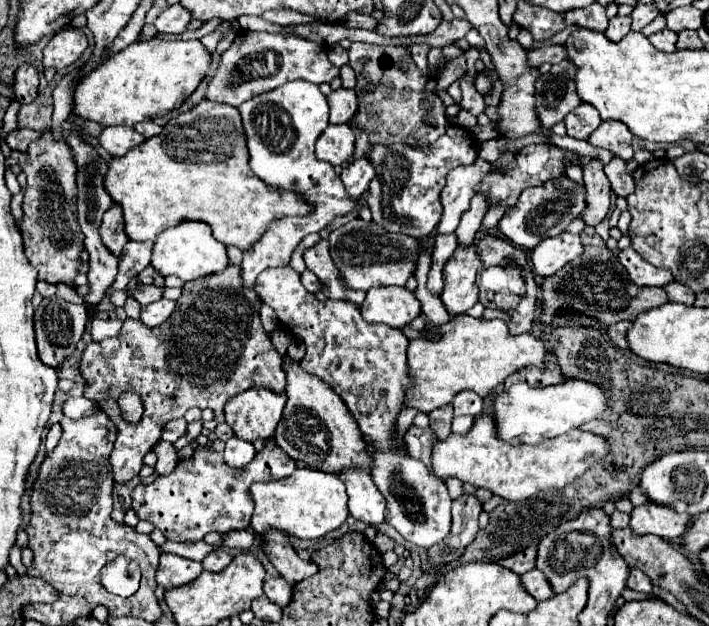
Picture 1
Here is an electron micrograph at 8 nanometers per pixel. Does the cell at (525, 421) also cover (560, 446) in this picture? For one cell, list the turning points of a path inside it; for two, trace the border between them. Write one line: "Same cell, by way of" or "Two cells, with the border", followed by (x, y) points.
Two cells, with the border (493, 414), (493, 418), (495, 418), (498, 425), (499, 437), (515, 445), (541, 443), (545, 439), (560, 437), (569, 431), (579, 428)

